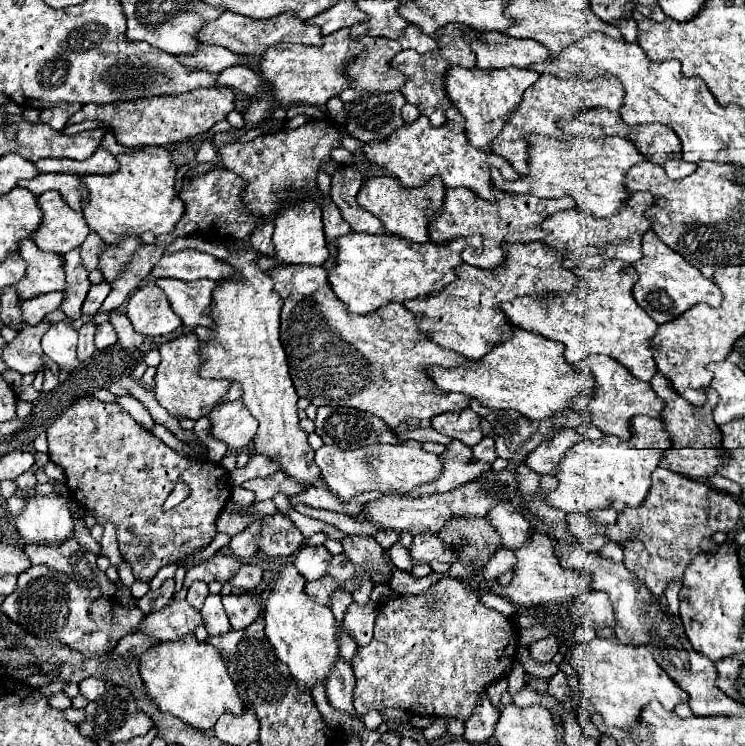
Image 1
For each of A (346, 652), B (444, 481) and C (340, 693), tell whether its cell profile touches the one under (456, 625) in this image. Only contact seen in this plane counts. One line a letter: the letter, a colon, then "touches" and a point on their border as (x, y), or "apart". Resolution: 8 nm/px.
A: touches (353, 654)
B: apart
C: touches (353, 686)

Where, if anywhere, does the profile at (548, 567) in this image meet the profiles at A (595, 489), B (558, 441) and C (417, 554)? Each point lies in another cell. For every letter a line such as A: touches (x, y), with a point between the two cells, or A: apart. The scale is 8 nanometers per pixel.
A: apart
B: apart
C: apart

